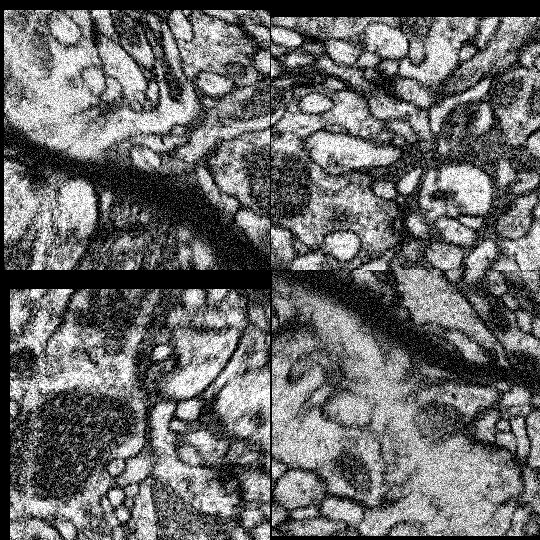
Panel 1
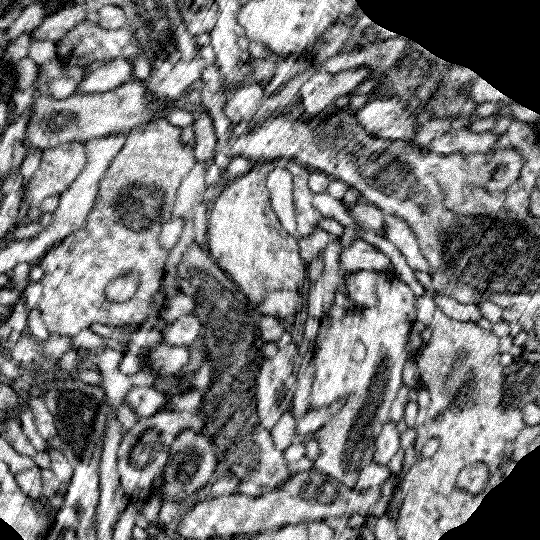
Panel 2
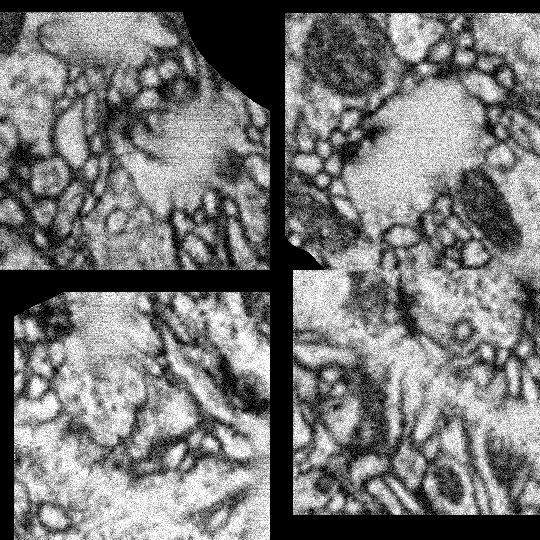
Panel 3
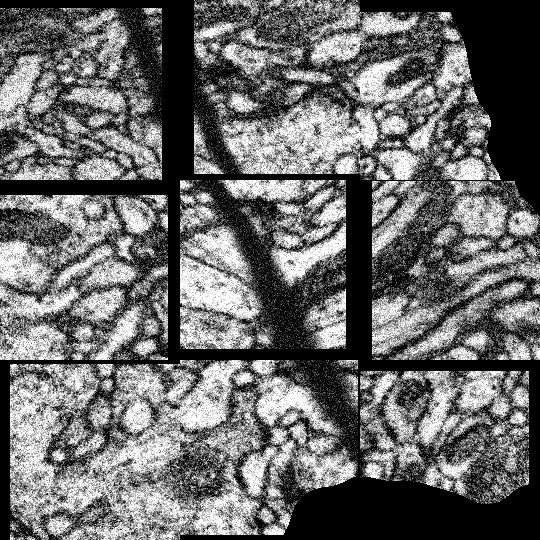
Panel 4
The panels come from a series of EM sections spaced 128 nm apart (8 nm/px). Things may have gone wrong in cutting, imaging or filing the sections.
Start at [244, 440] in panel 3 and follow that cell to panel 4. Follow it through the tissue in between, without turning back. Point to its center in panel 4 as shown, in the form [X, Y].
[101, 307]

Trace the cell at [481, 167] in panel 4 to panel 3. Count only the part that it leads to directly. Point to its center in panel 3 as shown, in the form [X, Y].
[533, 495]

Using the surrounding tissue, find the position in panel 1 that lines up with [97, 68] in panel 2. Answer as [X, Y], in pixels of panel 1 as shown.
[227, 69]

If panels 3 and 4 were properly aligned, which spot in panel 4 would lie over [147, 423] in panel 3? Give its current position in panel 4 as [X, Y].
[53, 377]

